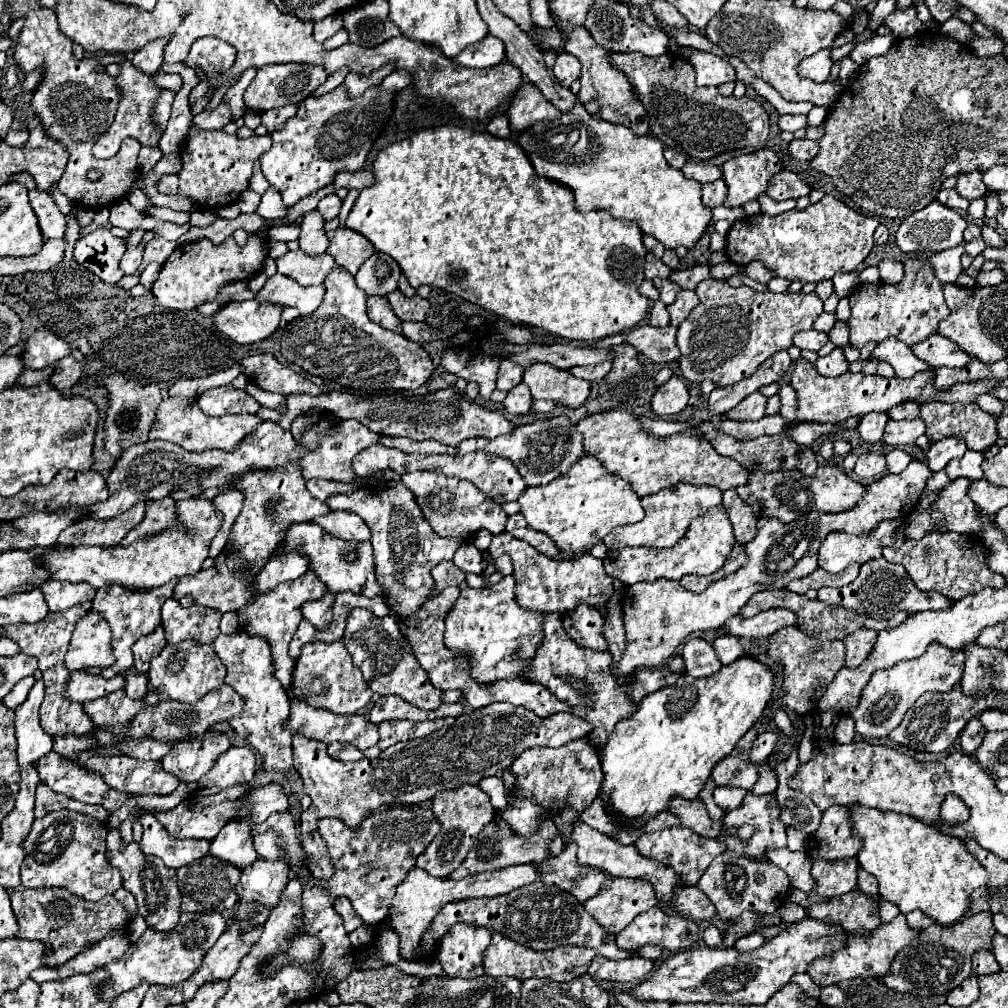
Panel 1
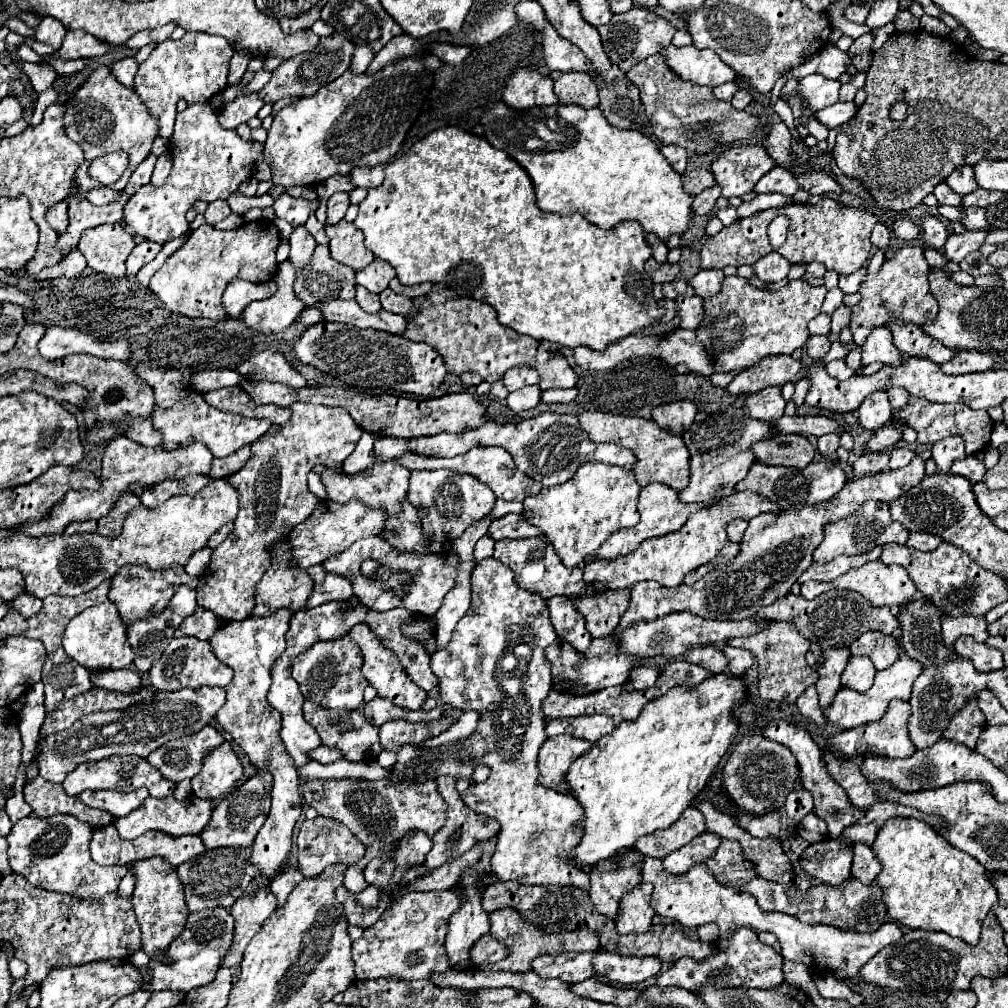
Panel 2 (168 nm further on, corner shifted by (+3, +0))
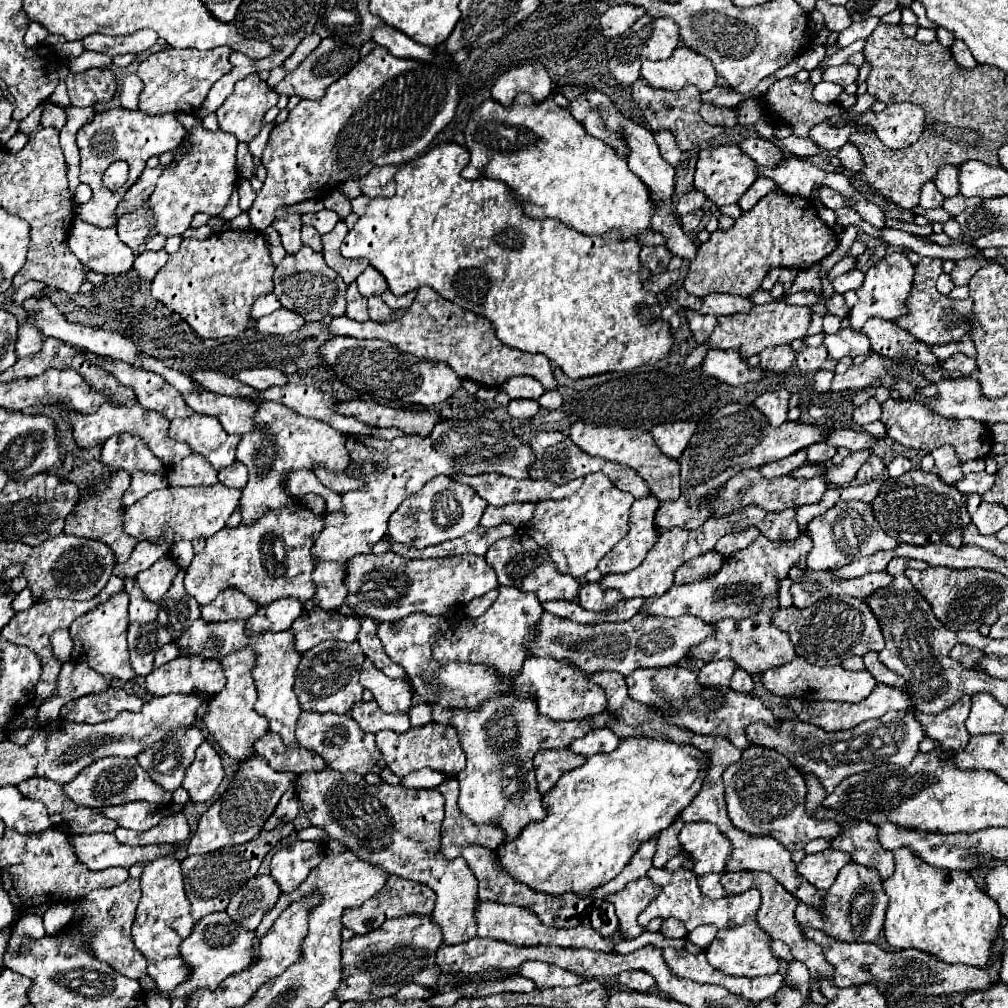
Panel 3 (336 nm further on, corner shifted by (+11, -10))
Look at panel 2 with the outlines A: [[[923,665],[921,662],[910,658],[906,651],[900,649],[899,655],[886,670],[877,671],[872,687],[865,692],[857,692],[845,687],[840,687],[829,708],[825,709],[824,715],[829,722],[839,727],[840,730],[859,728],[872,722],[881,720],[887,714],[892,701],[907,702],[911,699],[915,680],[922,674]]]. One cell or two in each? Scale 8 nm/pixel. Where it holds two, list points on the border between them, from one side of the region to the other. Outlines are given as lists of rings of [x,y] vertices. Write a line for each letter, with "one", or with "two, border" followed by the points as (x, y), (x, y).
A: one

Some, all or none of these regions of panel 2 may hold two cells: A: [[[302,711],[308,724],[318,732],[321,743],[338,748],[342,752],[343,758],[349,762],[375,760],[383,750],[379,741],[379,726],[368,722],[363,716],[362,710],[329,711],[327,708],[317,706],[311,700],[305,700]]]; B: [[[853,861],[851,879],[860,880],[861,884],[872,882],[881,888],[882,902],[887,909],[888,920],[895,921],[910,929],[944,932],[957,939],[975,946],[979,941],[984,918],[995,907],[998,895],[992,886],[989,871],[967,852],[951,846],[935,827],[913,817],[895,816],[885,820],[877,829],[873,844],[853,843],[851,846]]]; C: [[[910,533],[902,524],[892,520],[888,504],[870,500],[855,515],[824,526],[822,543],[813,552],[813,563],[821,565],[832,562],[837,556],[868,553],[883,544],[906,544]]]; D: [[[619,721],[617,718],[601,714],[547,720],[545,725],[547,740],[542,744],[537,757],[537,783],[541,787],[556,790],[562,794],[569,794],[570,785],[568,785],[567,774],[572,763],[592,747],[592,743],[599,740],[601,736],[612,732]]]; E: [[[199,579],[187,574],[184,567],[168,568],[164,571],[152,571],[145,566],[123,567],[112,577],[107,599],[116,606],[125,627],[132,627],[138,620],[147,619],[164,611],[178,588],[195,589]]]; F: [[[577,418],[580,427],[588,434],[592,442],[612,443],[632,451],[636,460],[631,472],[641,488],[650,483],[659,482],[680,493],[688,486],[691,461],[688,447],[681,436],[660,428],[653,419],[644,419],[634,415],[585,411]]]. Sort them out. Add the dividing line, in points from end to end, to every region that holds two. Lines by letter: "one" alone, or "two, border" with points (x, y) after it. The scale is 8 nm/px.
A: one
B: two, border (871, 846), (872, 855), (880, 865), (880, 869), (875, 875), (875, 881)
C: one
D: two, border (547, 739), (554, 738), (560, 734), (570, 734), (587, 739), (591, 743)
E: one
F: one

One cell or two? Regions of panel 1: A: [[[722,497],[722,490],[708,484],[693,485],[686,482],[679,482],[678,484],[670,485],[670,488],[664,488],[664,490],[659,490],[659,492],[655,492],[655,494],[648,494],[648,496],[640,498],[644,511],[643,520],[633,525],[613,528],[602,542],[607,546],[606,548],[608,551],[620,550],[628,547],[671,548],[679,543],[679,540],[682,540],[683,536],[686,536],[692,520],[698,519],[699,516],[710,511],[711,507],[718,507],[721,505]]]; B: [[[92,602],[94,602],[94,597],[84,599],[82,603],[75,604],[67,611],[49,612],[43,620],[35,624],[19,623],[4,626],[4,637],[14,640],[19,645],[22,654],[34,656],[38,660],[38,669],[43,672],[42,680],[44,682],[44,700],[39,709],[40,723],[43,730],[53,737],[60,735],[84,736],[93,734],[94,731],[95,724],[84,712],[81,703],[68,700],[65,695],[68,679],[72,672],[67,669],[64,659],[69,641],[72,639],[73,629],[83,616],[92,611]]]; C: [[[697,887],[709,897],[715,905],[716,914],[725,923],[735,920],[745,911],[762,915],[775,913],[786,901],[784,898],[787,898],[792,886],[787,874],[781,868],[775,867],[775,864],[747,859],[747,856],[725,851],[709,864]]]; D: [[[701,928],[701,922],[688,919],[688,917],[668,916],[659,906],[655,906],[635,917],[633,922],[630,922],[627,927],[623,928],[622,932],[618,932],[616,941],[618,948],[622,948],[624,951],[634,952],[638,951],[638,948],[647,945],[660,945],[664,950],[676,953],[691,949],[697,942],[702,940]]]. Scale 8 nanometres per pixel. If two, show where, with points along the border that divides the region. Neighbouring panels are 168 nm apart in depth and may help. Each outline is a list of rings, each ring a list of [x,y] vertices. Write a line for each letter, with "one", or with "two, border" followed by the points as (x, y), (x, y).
A: one
B: one
C: one
D: one

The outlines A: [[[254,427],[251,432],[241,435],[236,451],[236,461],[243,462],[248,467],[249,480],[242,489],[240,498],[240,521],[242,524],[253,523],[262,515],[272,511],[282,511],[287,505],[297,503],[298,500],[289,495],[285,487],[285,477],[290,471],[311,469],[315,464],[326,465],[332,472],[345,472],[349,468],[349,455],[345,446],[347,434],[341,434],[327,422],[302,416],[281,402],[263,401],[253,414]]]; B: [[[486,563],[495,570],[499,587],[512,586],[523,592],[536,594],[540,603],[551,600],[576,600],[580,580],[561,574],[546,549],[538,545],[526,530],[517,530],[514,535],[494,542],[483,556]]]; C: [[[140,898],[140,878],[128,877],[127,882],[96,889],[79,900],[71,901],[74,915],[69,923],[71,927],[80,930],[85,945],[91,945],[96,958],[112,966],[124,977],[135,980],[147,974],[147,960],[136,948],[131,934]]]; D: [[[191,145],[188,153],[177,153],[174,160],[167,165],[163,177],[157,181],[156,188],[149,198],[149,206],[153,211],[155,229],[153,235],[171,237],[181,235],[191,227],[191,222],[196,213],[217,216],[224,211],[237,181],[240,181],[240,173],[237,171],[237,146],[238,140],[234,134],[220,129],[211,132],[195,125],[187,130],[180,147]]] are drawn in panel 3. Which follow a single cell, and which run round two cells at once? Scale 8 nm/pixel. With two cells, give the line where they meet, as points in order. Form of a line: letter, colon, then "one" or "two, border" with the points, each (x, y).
A: one
B: one
C: one
D: one

